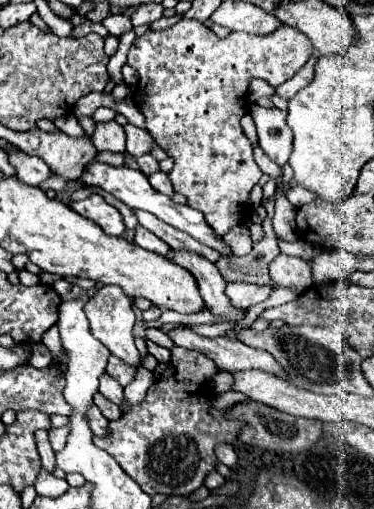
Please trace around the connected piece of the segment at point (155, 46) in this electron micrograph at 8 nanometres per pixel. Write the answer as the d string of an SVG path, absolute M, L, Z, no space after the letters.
M183 18L171 28L147 30L143 36L135 38L127 60L127 64L139 74L139 84L133 96L135 104L143 112L145 128L153 136L155 144L175 162L169 172L173 190L187 198L187 206L203 212L205 222L217 236L225 236L249 216L249 192L263 176L261 168L253 160L253 148L239 124L245 114L249 82L261 78L277 88L285 80L293 78L313 52L315 48L311 40L287 24L265 36L231 32L227 38L217 38L205 24Z

